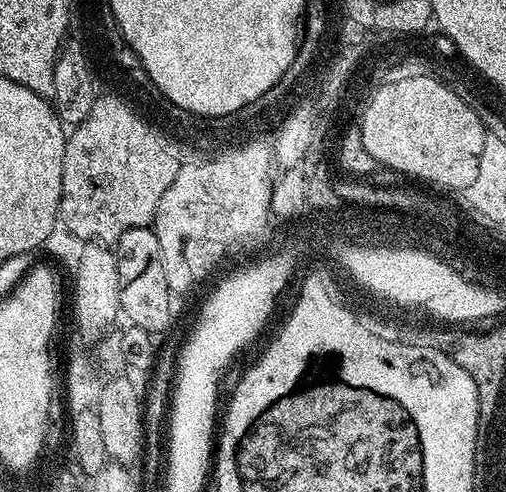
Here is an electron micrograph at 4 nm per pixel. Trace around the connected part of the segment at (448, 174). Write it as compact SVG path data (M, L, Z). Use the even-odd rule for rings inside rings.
M434 74L427 76L420 76L414 78L405 78L396 82L390 82L388 85L380 85L377 90L372 94L369 101L363 110L362 116L362 136L364 148L368 150L372 158L378 160L383 168L393 168L395 173L403 171L405 173L417 173L420 176L427 176L431 180L436 180L440 186L449 184L451 186L470 184L474 180L475 168L477 168L478 151L482 145L482 131L479 123L482 118L474 113L474 109L465 104L460 97L457 96L455 89L449 84L441 84L440 81L434 77Z

